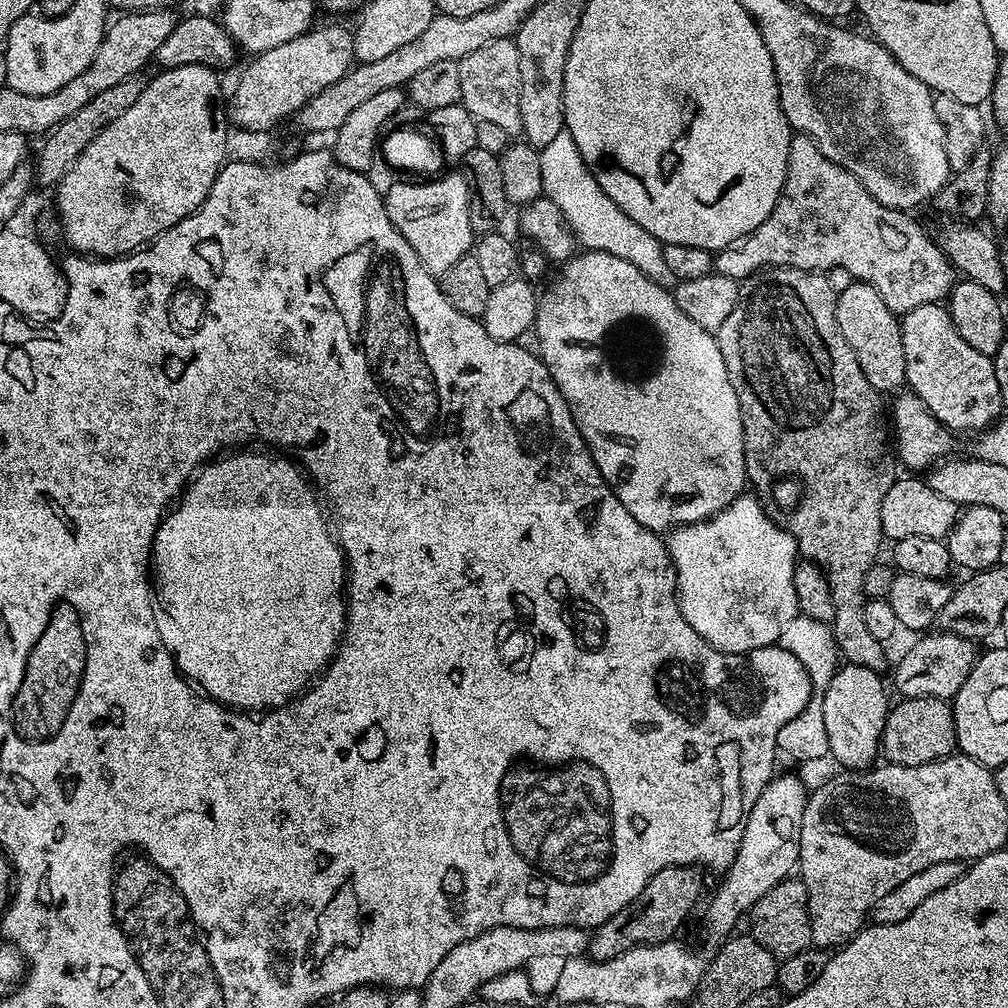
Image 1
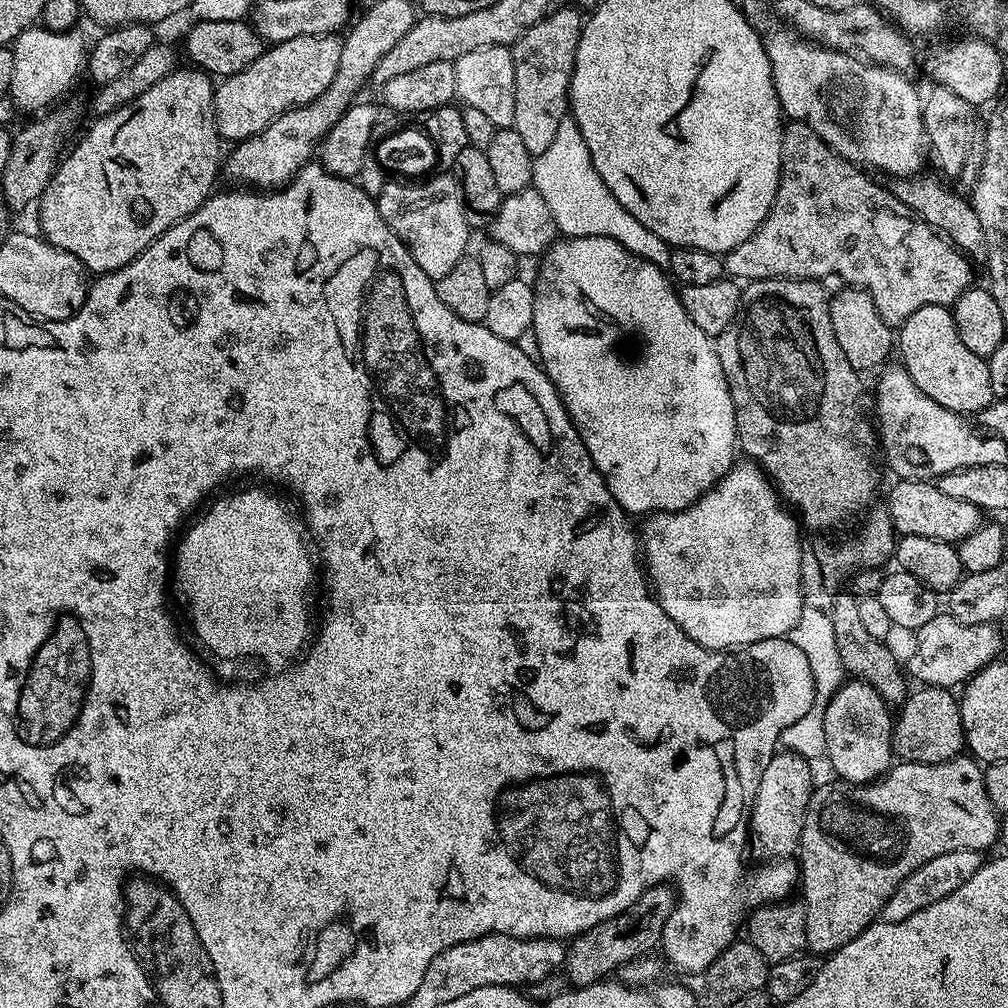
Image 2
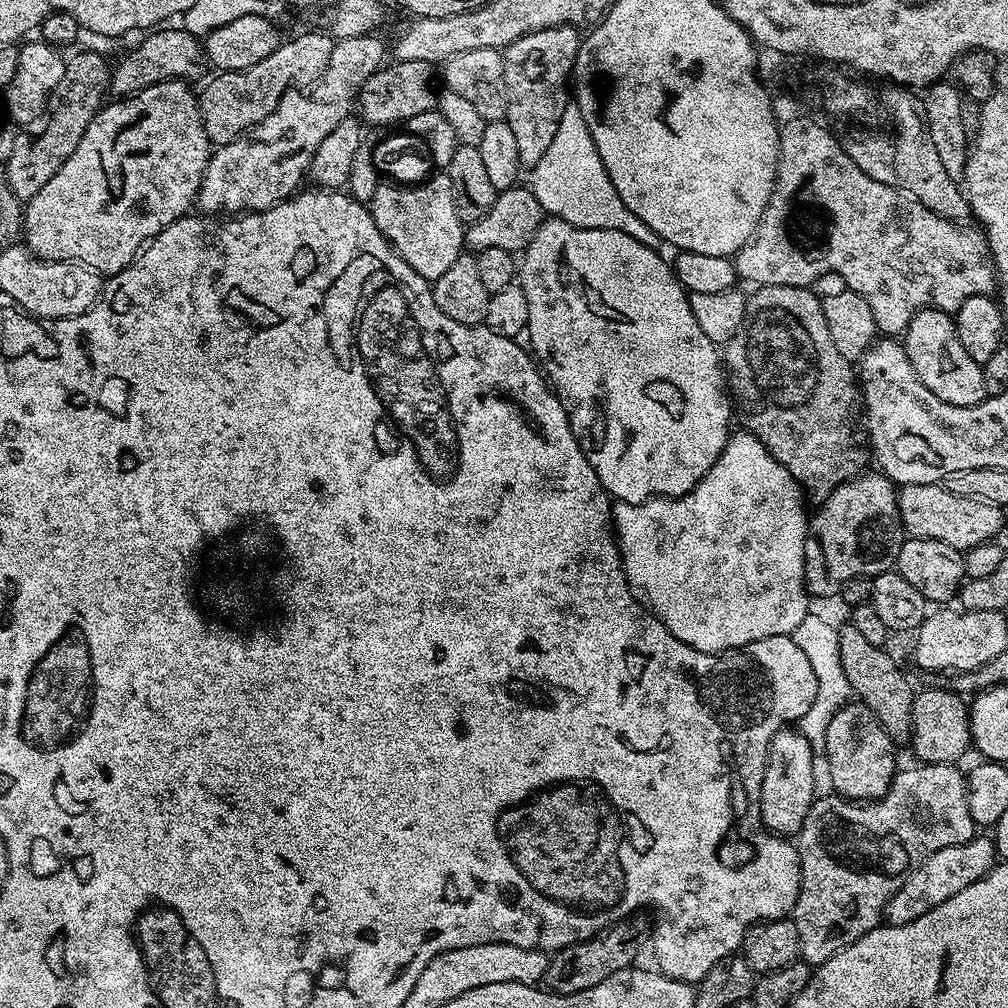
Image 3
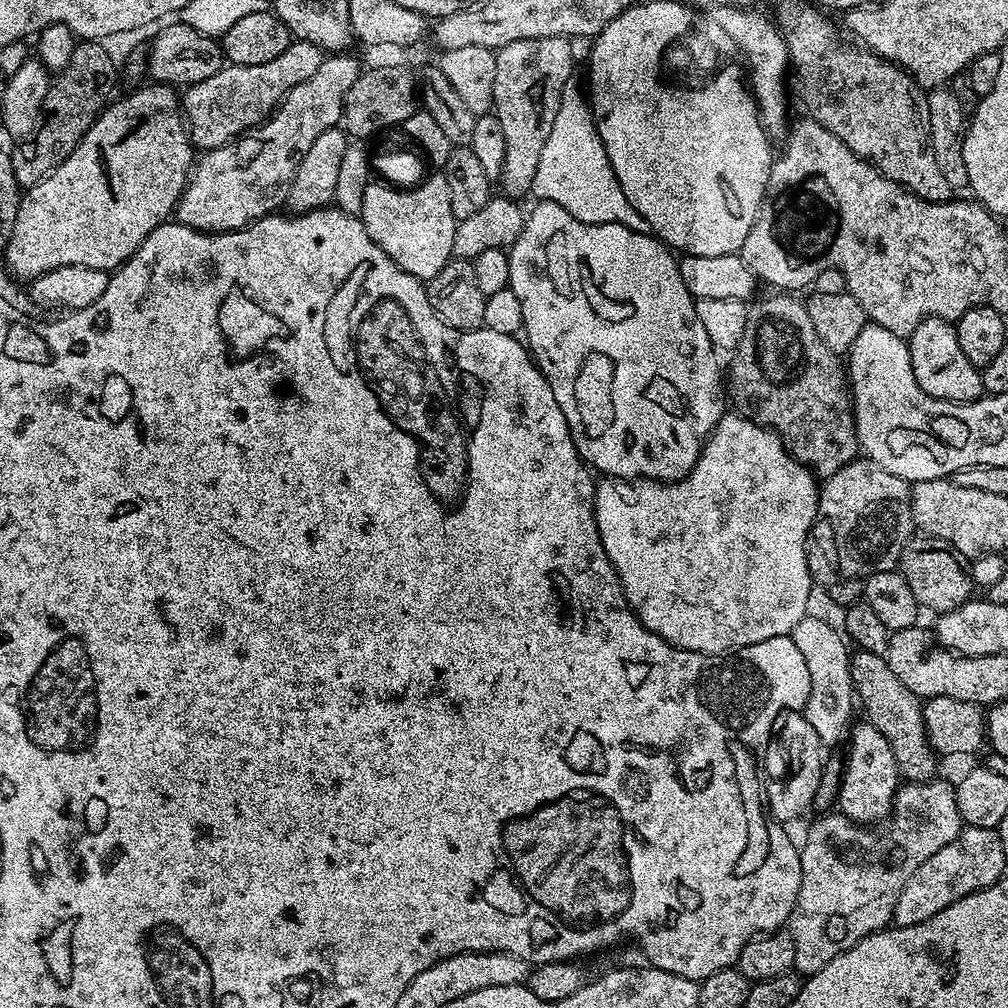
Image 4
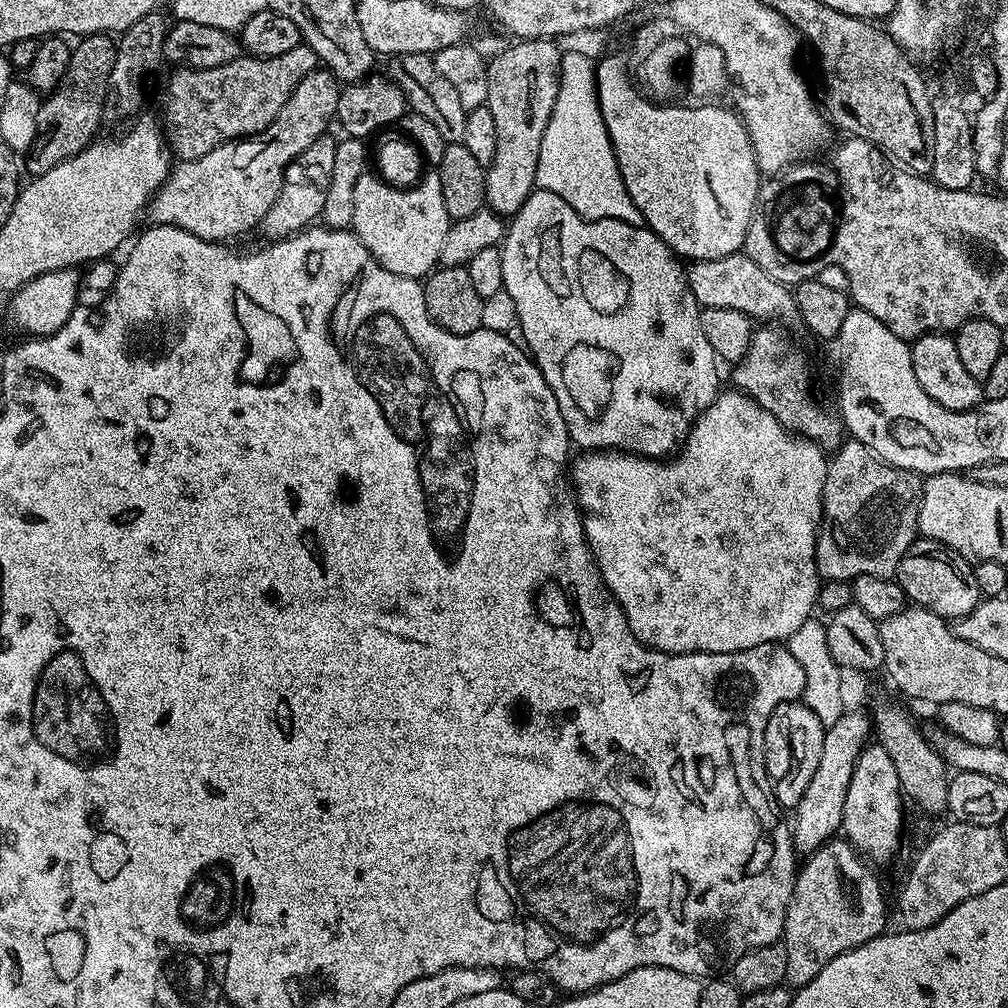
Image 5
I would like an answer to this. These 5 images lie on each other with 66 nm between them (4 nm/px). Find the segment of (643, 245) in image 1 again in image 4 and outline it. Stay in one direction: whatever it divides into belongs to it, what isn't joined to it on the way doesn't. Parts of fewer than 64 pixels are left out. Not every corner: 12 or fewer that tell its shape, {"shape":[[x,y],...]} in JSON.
{"shape":[[575,83],[531,195],[587,224],[648,232]]}

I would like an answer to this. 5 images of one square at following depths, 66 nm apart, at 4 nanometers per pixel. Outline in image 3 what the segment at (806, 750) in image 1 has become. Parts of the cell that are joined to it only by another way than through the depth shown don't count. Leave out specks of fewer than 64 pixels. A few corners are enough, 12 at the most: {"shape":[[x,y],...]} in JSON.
{"shape":[[810,612],[792,637],[818,680],[798,722],[813,751],[854,694],[842,668],[839,629]]}

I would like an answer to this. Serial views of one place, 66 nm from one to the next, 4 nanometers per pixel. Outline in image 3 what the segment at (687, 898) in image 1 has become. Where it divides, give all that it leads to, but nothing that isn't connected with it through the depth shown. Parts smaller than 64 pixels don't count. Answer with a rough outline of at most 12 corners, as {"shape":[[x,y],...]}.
{"shape":[[643,911],[561,948],[543,983],[558,996],[633,967],[652,920]]}

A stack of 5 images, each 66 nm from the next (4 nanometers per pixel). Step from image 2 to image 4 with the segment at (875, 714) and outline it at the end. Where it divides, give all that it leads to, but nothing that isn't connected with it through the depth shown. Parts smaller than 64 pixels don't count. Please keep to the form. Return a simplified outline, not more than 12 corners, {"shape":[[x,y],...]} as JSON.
{"shape":[[867,722],[850,728],[838,808],[855,824],[892,815],[902,777]]}

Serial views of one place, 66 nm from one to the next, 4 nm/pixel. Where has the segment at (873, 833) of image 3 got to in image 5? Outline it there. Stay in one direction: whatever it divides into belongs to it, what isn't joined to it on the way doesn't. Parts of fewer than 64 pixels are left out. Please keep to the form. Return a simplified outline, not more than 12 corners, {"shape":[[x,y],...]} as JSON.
{"shape":[[844,838],[796,873],[786,980],[885,931],[890,904]]}

